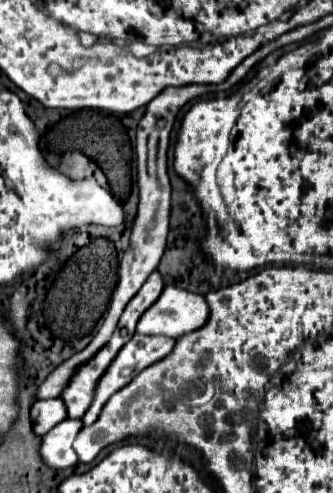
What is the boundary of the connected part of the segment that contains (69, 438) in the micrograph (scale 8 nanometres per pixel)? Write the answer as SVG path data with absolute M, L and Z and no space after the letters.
M64 420L54 426L44 438L40 446L40 454L46 464L52 468L70 468L78 462L78 456L72 448L76 434L82 430L82 420Z

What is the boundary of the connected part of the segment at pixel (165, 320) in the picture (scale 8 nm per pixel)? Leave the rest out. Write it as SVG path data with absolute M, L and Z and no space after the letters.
M166 286L162 296L142 314L136 332L148 336L178 338L206 324L210 308L202 294L192 294L176 286Z

